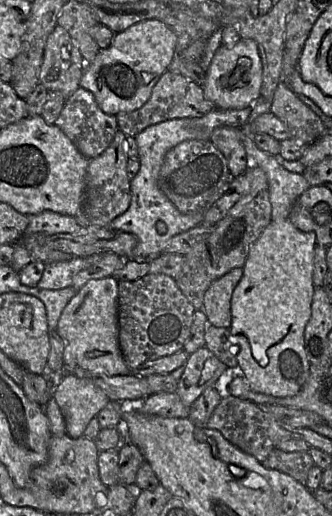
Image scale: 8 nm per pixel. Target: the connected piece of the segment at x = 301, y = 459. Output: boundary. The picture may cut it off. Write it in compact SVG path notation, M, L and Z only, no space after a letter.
M275 448L262 464L267 469L276 469L288 474L306 486L308 473L314 466L314 461L309 451L284 452Z

